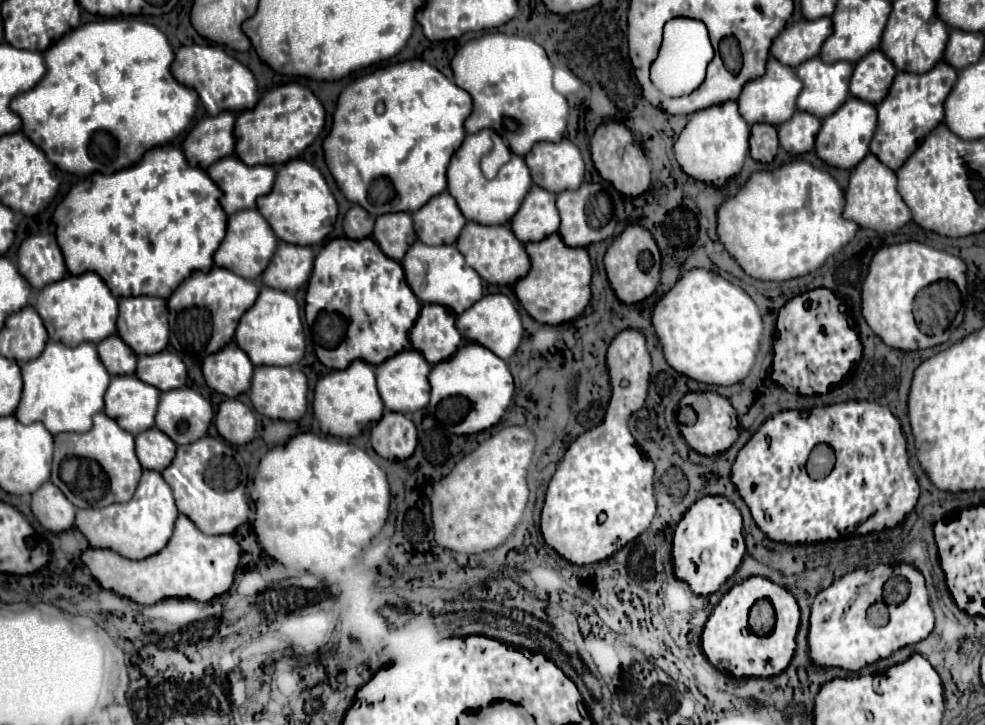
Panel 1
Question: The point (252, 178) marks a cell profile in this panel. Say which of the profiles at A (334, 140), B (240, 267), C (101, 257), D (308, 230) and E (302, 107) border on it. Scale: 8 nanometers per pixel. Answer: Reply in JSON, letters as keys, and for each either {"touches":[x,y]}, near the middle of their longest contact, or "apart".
{"A":"apart","B":{"touches":[241,210]},"C":{"touches":[220,192]},"D":{"touches":[270,191]},"E":{"touches":[253,165]}}

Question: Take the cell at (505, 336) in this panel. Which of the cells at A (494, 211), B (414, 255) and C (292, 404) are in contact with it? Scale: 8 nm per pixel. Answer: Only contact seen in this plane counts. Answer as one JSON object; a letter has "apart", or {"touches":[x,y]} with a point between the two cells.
{"A":"apart","B":{"touches":[472,305]},"C":"apart"}

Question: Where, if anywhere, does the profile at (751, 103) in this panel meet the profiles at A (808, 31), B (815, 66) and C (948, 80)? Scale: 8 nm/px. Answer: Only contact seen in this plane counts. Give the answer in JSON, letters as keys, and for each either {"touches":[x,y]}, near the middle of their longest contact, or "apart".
{"A":{"touches":[781,62]},"B":{"touches":[801,88]},"C":"apart"}

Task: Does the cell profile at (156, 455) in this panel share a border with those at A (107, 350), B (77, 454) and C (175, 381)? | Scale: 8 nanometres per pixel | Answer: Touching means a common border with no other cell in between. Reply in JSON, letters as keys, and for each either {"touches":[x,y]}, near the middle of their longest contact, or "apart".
{"A":"apart","B":{"touches":[136,455]},"C":"apart"}

